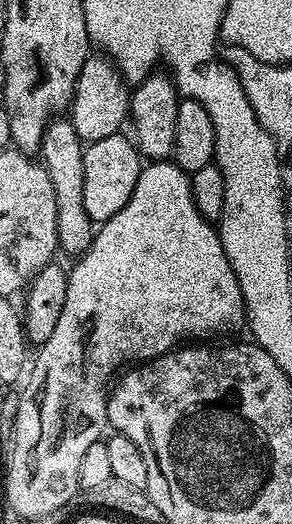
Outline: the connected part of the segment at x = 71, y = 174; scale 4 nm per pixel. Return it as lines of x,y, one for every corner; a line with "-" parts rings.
57,116
45,127
45,135
39,147
45,170
49,173
55,188
57,205
57,240
62,251
83,252
93,242
94,223
90,222
83,208
83,156
85,151
80,136
75,132
72,121
65,116

